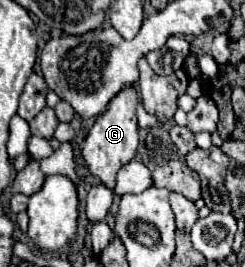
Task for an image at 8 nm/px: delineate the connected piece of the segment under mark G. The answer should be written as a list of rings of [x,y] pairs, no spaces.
[[[134,85],[124,87],[110,103],[108,109],[96,119],[92,129],[86,135],[82,157],[94,177],[98,177],[106,187],[114,189],[116,173],[122,165],[130,163],[136,155],[138,147],[138,123],[136,123],[136,105],[138,105],[138,91]]]

